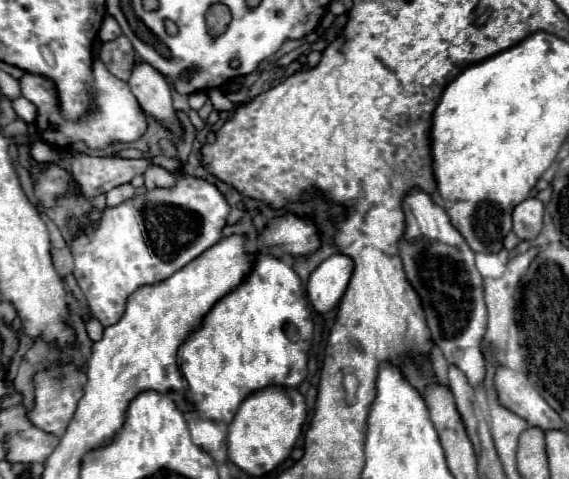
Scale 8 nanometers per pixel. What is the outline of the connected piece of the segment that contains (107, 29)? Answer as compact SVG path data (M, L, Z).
M106 16L104 22L102 22L102 26L100 26L100 32L98 32L100 40L102 40L102 42L108 42L108 40L118 38L120 34L122 34L122 30L120 30L118 22L116 22L112 16Z

